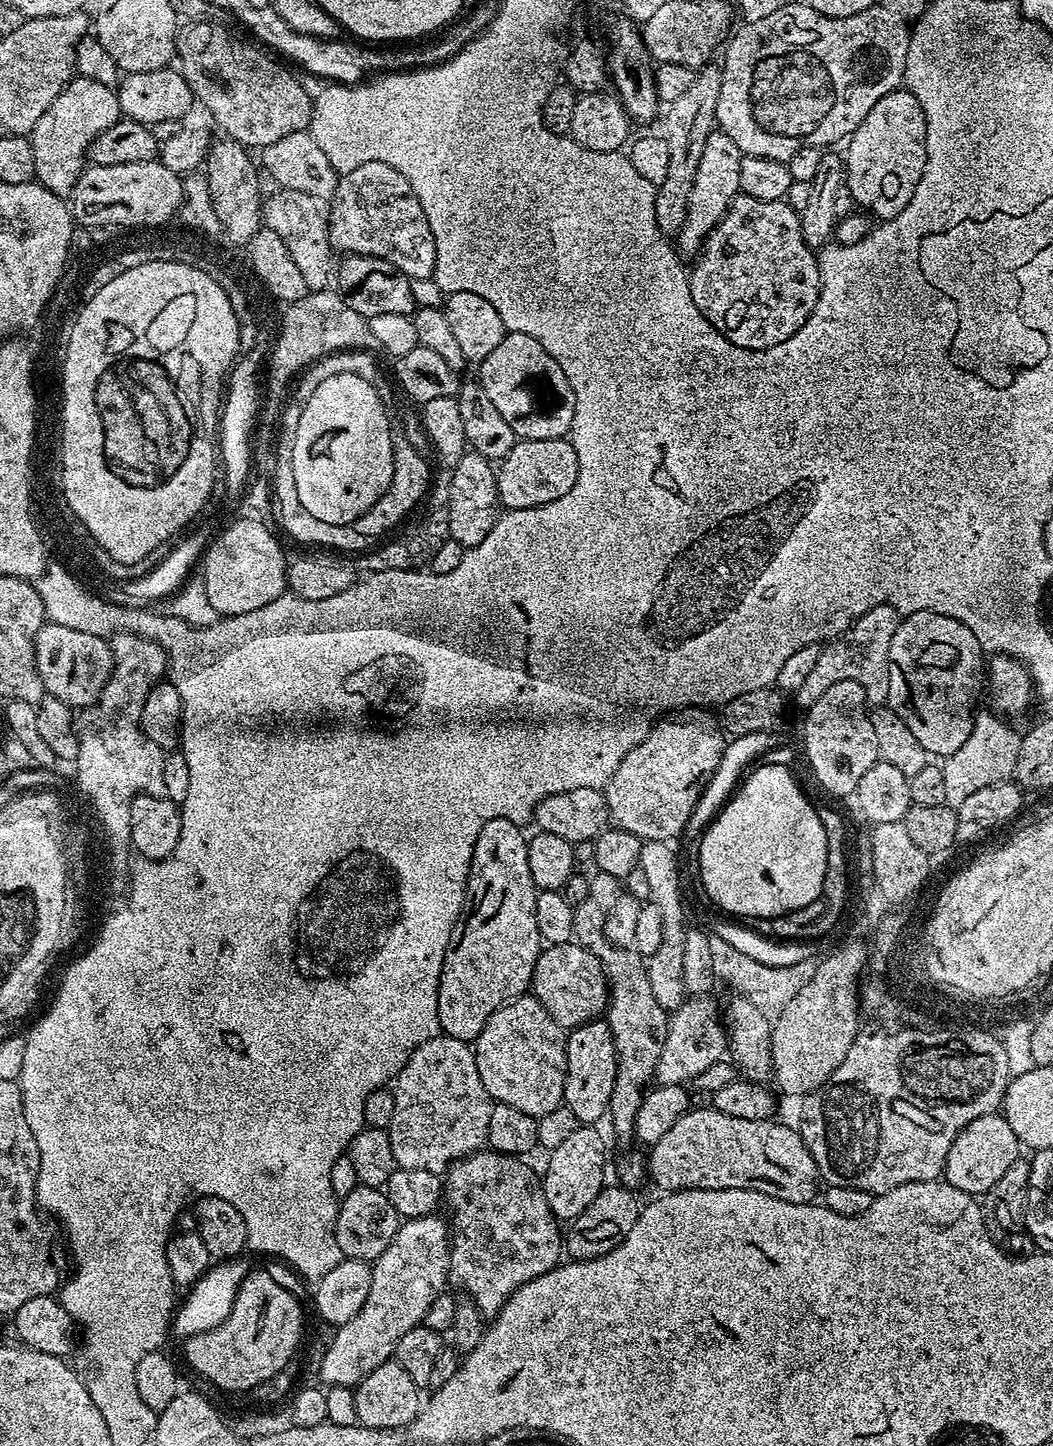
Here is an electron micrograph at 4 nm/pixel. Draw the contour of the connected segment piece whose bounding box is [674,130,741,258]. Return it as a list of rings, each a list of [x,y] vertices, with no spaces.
[[[714,130],[710,138],[706,138],[706,146],[702,150],[702,158],[698,161],[698,174],[694,174],[694,186],[690,190],[690,202],[686,210],[686,218],[680,231],[675,233],[674,244],[685,257],[695,257],[704,247],[704,240],[714,226],[728,212],[734,197],[740,192],[738,170],[740,169],[741,152],[728,134]]]

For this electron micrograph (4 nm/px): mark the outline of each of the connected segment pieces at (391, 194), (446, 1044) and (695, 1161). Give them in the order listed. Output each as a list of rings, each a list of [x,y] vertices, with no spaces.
[[[366,162],[360,164],[358,170],[343,173],[336,181],[330,207],[332,209],[326,212],[328,236],[331,247],[337,253],[384,260],[413,282],[432,280],[436,251],[434,238],[430,234],[430,222],[426,222],[426,210],[422,210],[422,202],[418,194],[414,194],[414,186],[410,186],[410,182],[406,182],[406,178],[402,178],[394,166],[386,162]]]
[[[441,1034],[422,1042],[390,1089],[394,1114],[387,1131],[397,1169],[444,1174],[457,1160],[485,1147],[494,1101],[478,1078],[476,1053],[469,1041]]]
[[[705,1106],[705,1108],[693,1107],[682,1118],[678,1118],[678,1122],[674,1122],[674,1126],[670,1126],[670,1130],[666,1130],[666,1134],[662,1134],[662,1138],[658,1138],[656,1144],[651,1145],[649,1156],[646,1156],[646,1172],[654,1183],[660,1187],[661,1193],[685,1192],[686,1190],[754,1190],[758,1194],[770,1194],[770,1198],[782,1198],[782,1202],[794,1202],[795,1204],[811,1204],[817,1199],[818,1188],[816,1192],[816,1184],[821,1183],[820,1171],[814,1162],[814,1158],[810,1154],[810,1150],[806,1150],[806,1142],[800,1137],[799,1131],[795,1127],[792,1128],[788,1124],[776,1124],[775,1119],[771,1120],[751,1120],[750,1118],[730,1118],[730,1114],[722,1114],[716,1108]]]

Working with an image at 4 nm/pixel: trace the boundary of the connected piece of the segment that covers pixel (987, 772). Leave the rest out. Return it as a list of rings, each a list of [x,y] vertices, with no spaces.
[[[977,711],[970,736],[963,743],[962,750],[954,750],[954,754],[943,761],[946,804],[951,808],[956,809],[970,794],[991,784],[1007,781],[1015,773],[1020,736],[1012,733],[1003,722],[995,711]]]

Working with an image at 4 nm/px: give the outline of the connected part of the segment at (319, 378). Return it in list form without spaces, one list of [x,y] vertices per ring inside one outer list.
[[[349,349],[346,352],[336,352],[324,356],[322,359],[313,363],[311,367],[301,372],[295,381],[289,401],[285,403],[288,412],[286,412],[286,416],[284,416],[284,434],[282,434],[282,444],[280,444],[280,452],[278,452],[278,493],[273,496],[273,499],[276,504],[284,504],[283,512],[286,512],[286,510],[290,508],[290,512],[296,512],[294,516],[302,516],[302,518],[306,516],[306,518],[308,518],[306,524],[310,524],[310,528],[316,528],[316,532],[320,532],[320,519],[314,518],[309,511],[306,511],[304,507],[298,505],[298,500],[296,500],[298,490],[294,490],[294,480],[292,480],[294,437],[298,430],[298,421],[302,416],[305,402],[314,394],[314,390],[317,389],[317,386],[327,380],[327,378],[333,377],[334,374],[358,374],[360,378],[366,382],[370,382],[370,384],[375,387],[376,393],[379,394],[380,401],[383,403],[383,408],[385,409],[390,406],[390,397],[396,394],[395,387],[391,379],[389,377],[388,379],[386,378],[372,355],[374,354],[368,350]]]

